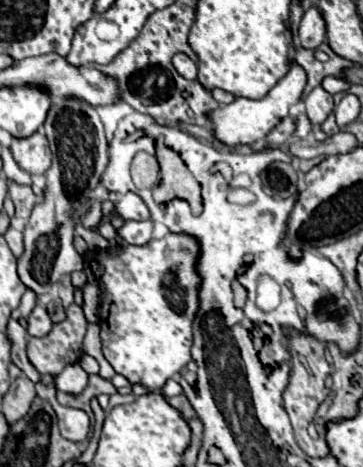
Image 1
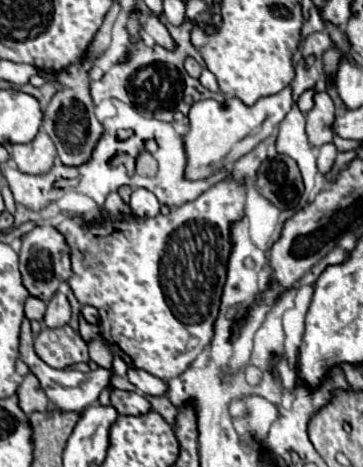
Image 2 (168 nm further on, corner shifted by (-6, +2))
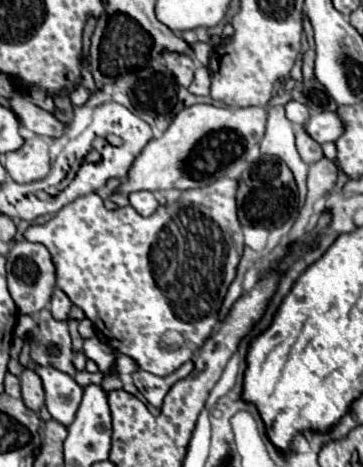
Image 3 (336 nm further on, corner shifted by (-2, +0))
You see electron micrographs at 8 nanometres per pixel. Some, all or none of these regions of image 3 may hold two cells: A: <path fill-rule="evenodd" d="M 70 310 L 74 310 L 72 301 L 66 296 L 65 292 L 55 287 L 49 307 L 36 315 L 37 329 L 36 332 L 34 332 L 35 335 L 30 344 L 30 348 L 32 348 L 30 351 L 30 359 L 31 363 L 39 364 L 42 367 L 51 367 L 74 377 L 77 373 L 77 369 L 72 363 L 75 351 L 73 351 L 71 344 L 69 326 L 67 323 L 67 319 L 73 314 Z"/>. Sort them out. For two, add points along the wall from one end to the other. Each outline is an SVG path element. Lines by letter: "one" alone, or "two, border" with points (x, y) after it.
A: two, border (48, 308), (48, 313), (52, 317), (66, 321)

